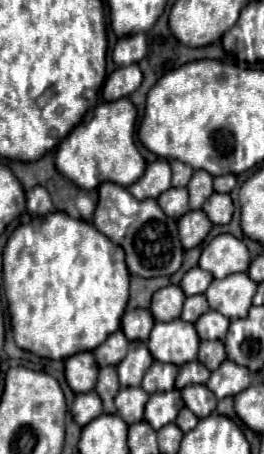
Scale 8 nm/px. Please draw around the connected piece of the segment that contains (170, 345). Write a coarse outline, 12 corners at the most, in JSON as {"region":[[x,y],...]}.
{"region":[[155,322],[147,346],[155,360],[183,366],[197,358],[191,322]]}

